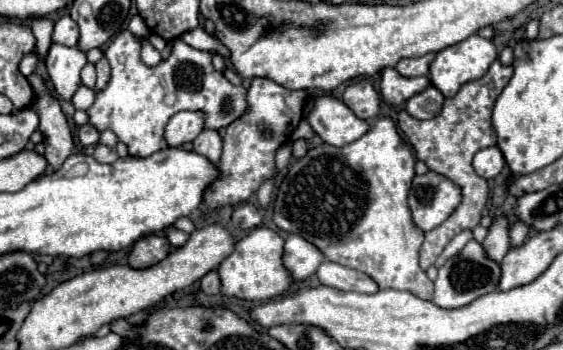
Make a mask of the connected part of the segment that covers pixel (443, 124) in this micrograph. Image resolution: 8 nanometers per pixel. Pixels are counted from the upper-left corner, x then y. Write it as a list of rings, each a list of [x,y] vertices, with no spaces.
[[[495,61],[481,79],[465,83],[455,97],[445,99],[443,111],[429,121],[419,121],[407,115],[407,111],[399,111],[397,123],[401,131],[405,133],[405,137],[409,139],[409,143],[413,145],[417,159],[425,161],[429,169],[445,177],[453,177],[455,183],[463,189],[463,201],[457,207],[457,211],[439,227],[425,233],[425,241],[421,245],[421,257],[419,257],[419,265],[423,271],[427,271],[435,263],[435,259],[443,253],[445,245],[457,233],[465,229],[475,229],[481,221],[481,211],[489,197],[489,185],[483,177],[479,177],[473,171],[471,161],[479,149],[491,147],[497,141],[497,133],[493,131],[493,125],[491,125],[491,111],[493,111],[495,99],[499,97],[503,87],[509,83],[511,75],[513,75],[513,67],[503,67],[499,61]]]

